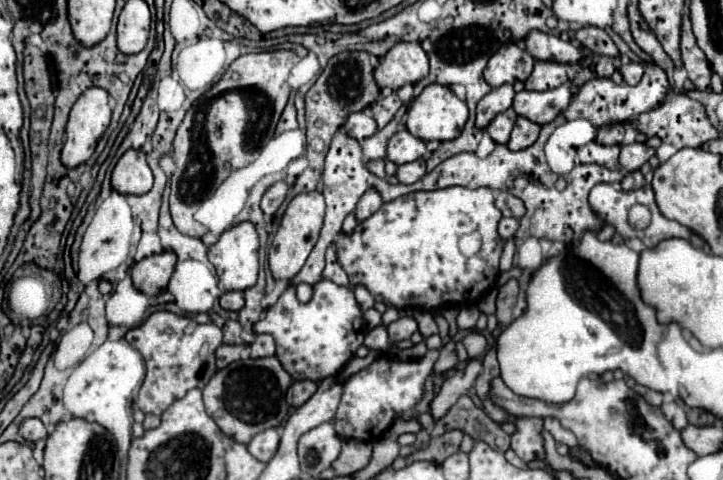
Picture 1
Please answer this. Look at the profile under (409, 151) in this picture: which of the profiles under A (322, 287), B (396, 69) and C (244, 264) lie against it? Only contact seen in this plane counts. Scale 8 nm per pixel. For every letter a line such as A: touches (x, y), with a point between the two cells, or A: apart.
A: apart
B: apart
C: apart

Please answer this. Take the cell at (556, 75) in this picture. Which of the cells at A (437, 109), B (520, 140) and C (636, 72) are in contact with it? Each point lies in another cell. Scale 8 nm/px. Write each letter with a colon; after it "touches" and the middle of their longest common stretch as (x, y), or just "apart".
A: apart
B: apart
C: apart

